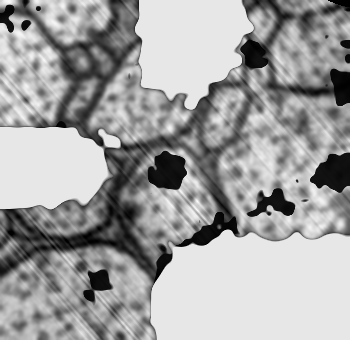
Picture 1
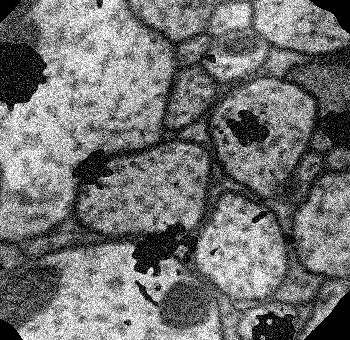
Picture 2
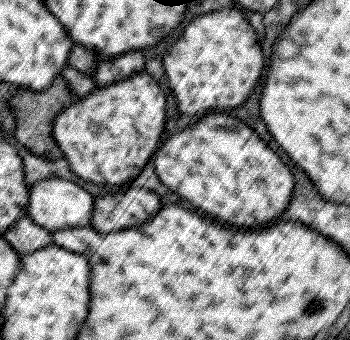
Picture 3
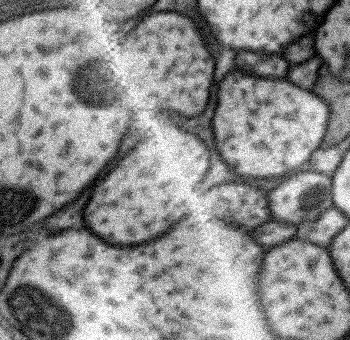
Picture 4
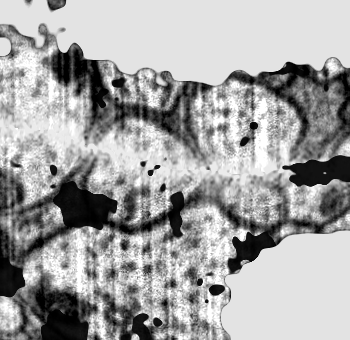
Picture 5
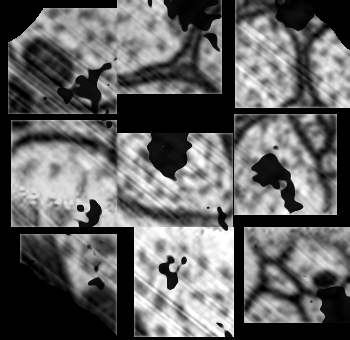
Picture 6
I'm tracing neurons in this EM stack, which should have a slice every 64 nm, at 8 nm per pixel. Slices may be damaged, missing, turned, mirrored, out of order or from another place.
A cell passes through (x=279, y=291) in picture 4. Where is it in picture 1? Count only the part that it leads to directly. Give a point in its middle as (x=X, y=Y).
(x=322, y=51)

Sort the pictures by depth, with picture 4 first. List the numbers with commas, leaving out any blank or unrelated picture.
4, 2, 5, 6, 3, 1

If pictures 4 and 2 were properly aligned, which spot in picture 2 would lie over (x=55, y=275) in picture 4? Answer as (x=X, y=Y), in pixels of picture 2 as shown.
(x=18, y=206)

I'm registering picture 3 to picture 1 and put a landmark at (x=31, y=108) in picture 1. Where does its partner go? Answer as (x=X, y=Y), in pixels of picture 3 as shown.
(x=138, y=18)

